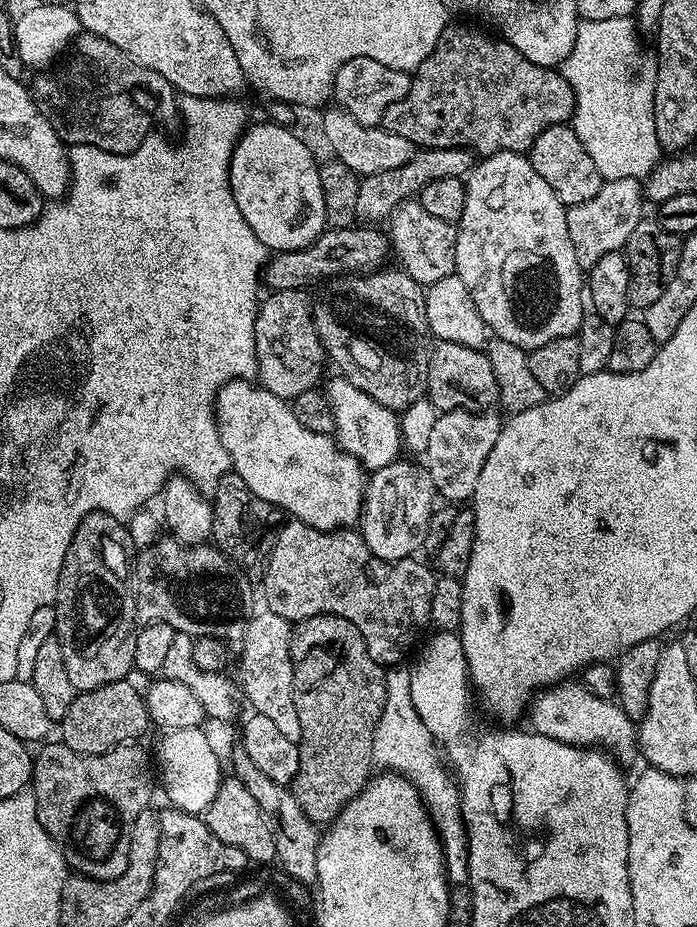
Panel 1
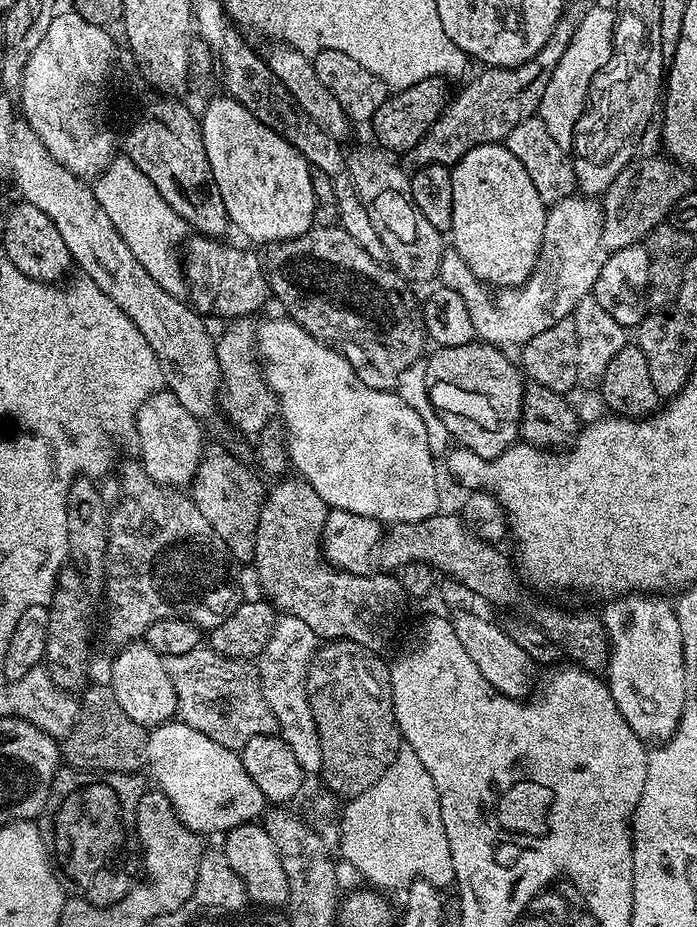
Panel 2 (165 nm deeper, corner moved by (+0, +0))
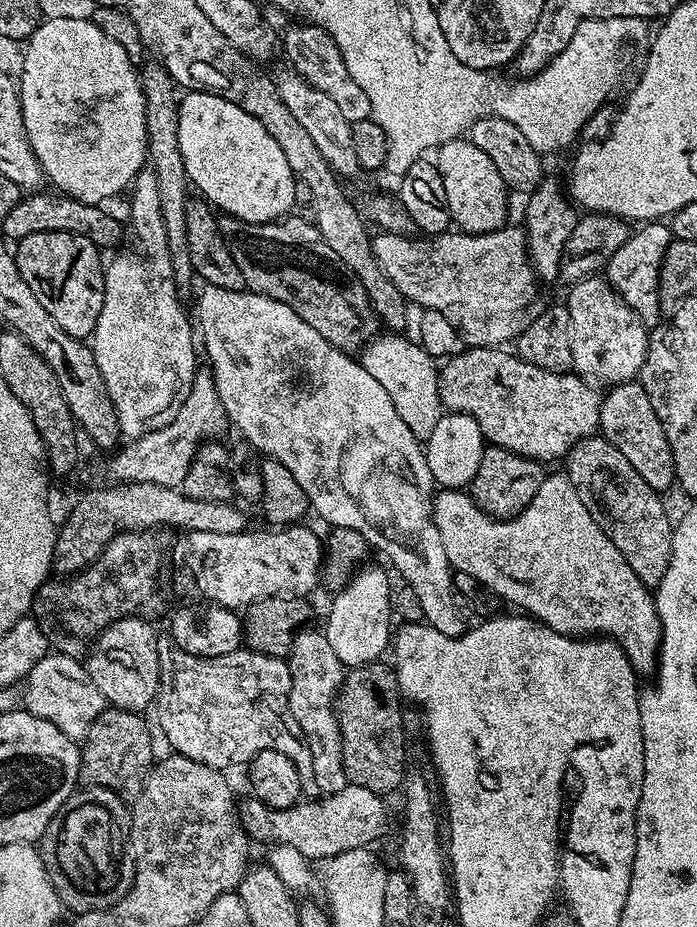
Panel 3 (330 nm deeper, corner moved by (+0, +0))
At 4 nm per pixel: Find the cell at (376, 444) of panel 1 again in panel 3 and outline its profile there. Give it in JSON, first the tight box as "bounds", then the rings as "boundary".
{"bounds":[194,284,466,636],"boundary":[[[204,284],[201,289],[194,300],[197,316],[195,319],[198,321],[199,331],[200,328],[204,331],[202,348],[203,351],[204,348],[208,351],[209,361],[207,360],[207,363],[212,369],[212,376],[216,379],[216,399],[226,410],[231,427],[237,428],[240,431],[239,435],[247,440],[257,453],[282,462],[282,466],[286,466],[286,470],[290,470],[290,474],[294,474],[298,486],[302,486],[302,490],[306,494],[311,511],[317,512],[328,523],[328,526],[358,530],[358,534],[362,534],[362,538],[366,538],[366,542],[373,549],[381,548],[388,555],[389,562],[396,567],[397,574],[404,579],[403,583],[410,590],[414,590],[414,598],[418,598],[418,603],[422,605],[424,620],[430,626],[434,626],[434,630],[447,636],[461,636],[466,630],[466,623],[464,624],[463,618],[456,613],[458,600],[452,587],[454,569],[446,558],[446,550],[442,547],[438,526],[434,526],[432,521],[434,481],[430,474],[430,466],[424,457],[424,444],[412,433],[410,426],[406,426],[406,422],[402,422],[402,414],[398,414],[398,410],[394,408],[390,394],[386,394],[385,388],[366,371],[359,359],[353,358],[349,353],[343,352],[341,348],[335,348],[330,342],[326,342],[326,338],[322,338],[322,334],[318,334],[318,330],[314,330],[314,326],[310,326],[310,322],[302,322],[302,318],[298,318],[298,314],[294,314],[294,310],[290,310],[290,306],[286,306],[286,302],[278,302],[274,298],[266,298],[262,294],[247,290],[243,292],[222,290],[213,284]]]}

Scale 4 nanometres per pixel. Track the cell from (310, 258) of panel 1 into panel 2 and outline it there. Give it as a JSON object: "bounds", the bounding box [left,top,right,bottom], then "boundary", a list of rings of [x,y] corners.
{"bounds":[182,234,270,320],"boundary":[[[199,234],[189,235],[182,248],[182,267],[186,294],[189,303],[206,318],[210,315],[226,318],[225,320],[243,319],[251,317],[270,298],[267,273],[260,263],[260,256],[246,248],[238,248],[215,237],[202,236]]]}

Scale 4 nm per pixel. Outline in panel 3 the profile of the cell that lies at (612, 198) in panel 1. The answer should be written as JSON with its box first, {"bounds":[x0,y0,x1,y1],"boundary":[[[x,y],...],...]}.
{"bounds":[371,224,534,348],"boundary":[[[506,224],[503,228],[498,228],[490,232],[481,233],[465,233],[459,230],[454,230],[447,233],[440,233],[440,235],[431,237],[430,239],[420,238],[418,240],[412,240],[410,236],[394,235],[392,233],[378,232],[371,237],[371,250],[372,256],[378,260],[378,264],[382,267],[383,272],[392,282],[399,292],[409,303],[416,303],[421,309],[438,312],[442,314],[444,318],[450,324],[456,328],[460,334],[461,341],[467,347],[474,348],[489,348],[489,347],[503,347],[508,341],[513,341],[519,336],[522,329],[528,324],[530,311],[528,312],[532,304],[532,276],[534,277],[534,270],[530,263],[530,257],[528,255],[528,237],[527,229],[523,226],[511,226]]]}

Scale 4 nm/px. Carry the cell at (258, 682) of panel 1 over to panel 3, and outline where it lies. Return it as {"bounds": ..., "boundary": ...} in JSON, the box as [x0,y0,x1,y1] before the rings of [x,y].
{"bounds":[286,630,350,794],"boundary":[[[301,630],[294,638],[292,650],[286,659],[290,670],[290,714],[294,714],[294,722],[302,726],[304,741],[310,746],[310,758],[314,758],[314,782],[315,791],[320,794],[329,794],[340,791],[348,786],[350,781],[344,769],[344,758],[342,754],[342,734],[340,733],[340,720],[336,717],[336,693],[344,685],[346,669],[338,654],[334,654],[330,642],[326,642],[323,631],[308,632]]]}

